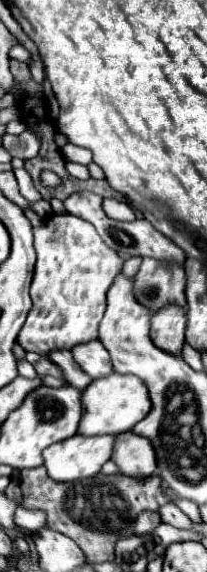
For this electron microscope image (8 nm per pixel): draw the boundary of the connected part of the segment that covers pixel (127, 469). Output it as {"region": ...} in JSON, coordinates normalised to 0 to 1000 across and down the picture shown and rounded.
{"region":[[[643,755],[565,762],[546,808],[575,815],[585,829],[623,836],[662,836],[662,839],[710,839],[720,832],[739,832],[758,818],[749,787],[729,773]]]}

